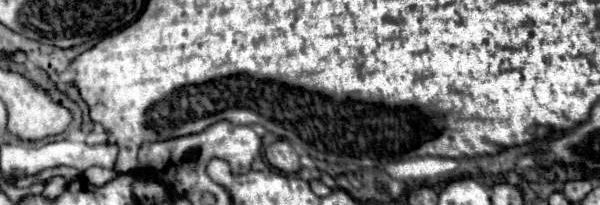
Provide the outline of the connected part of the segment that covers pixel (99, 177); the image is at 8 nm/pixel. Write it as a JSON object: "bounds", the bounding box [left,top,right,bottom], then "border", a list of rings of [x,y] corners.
{"bounds":[84,167,122,187],"border":[[[90,167],[90,169],[84,171],[84,179],[86,179],[88,183],[96,185],[96,187],[106,185],[108,181],[116,179],[118,175],[122,175],[122,173],[118,173],[118,171],[108,171],[108,169],[102,169],[102,167]]]}

